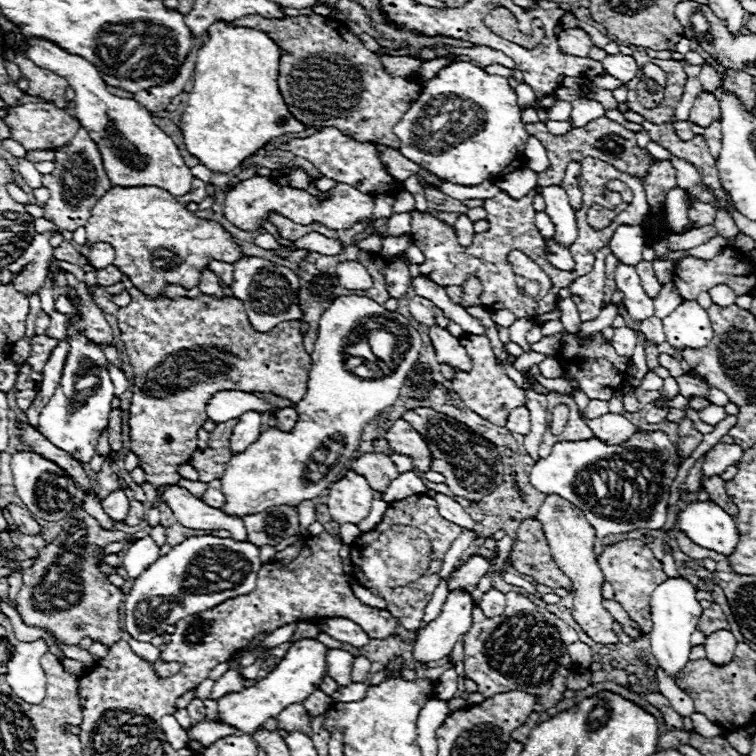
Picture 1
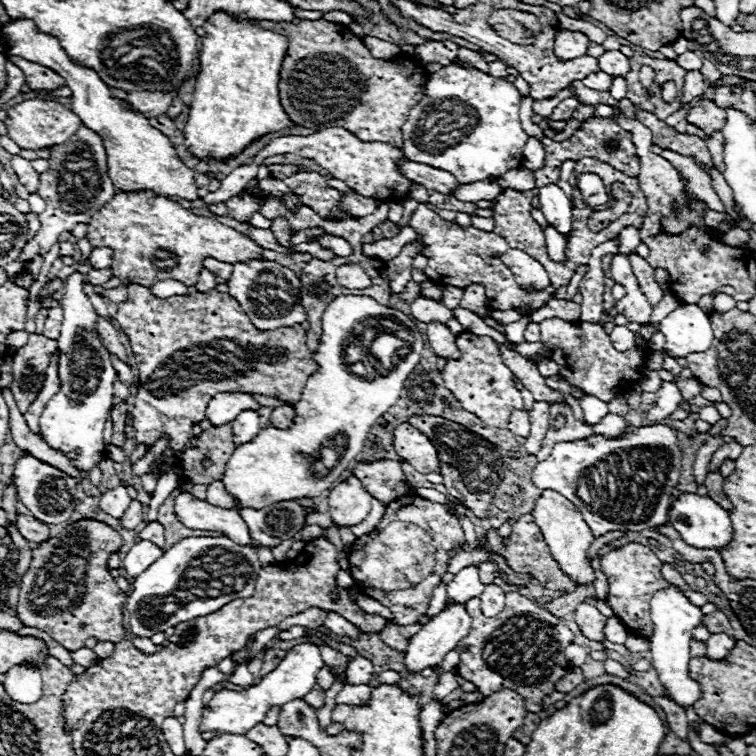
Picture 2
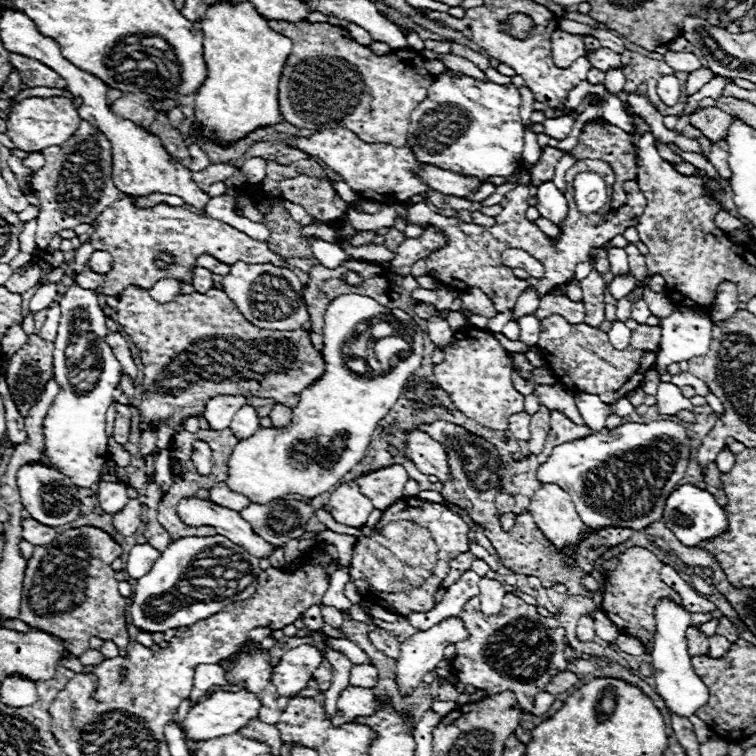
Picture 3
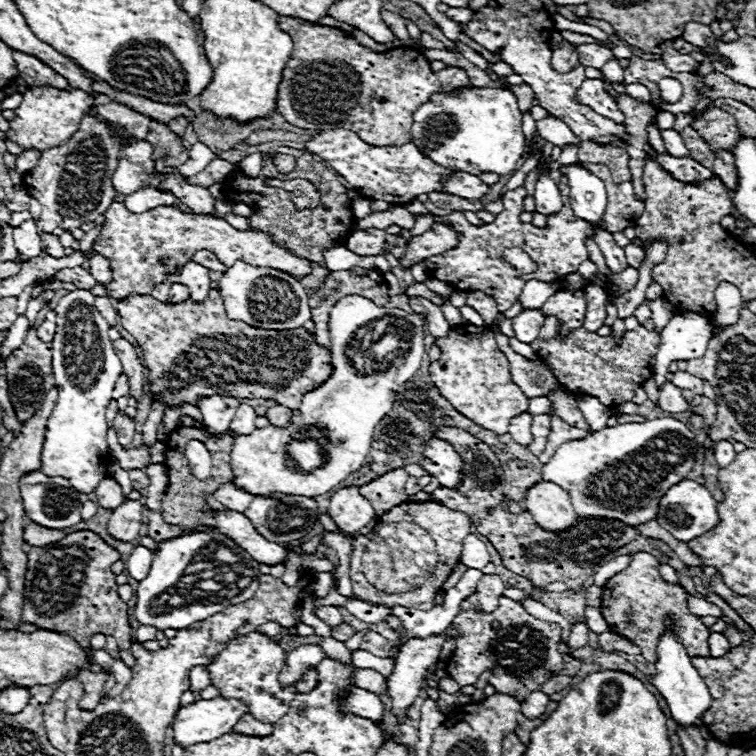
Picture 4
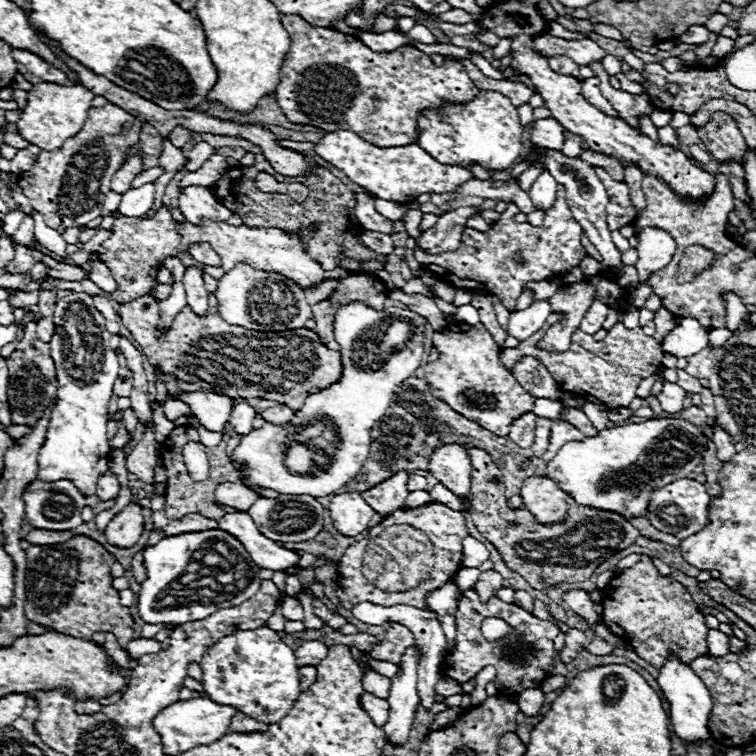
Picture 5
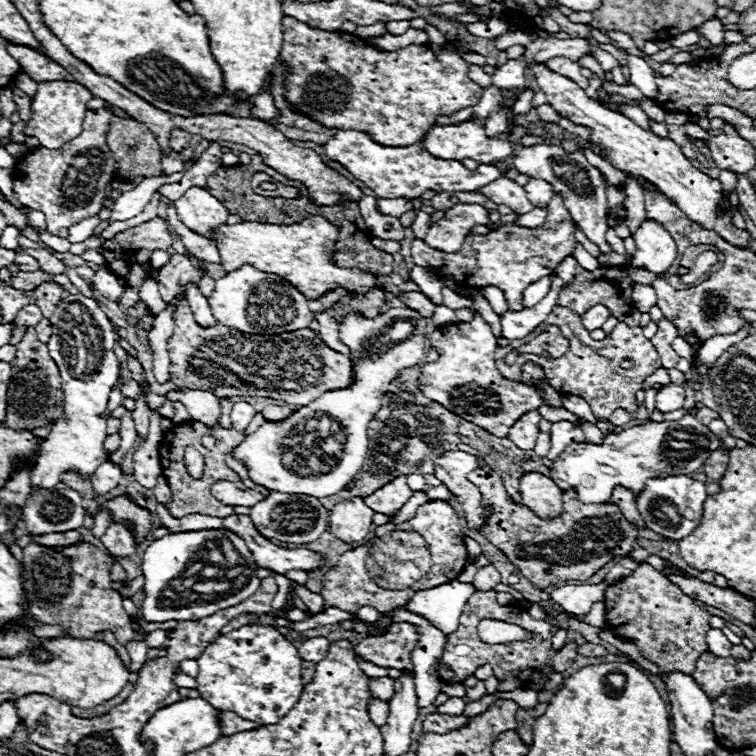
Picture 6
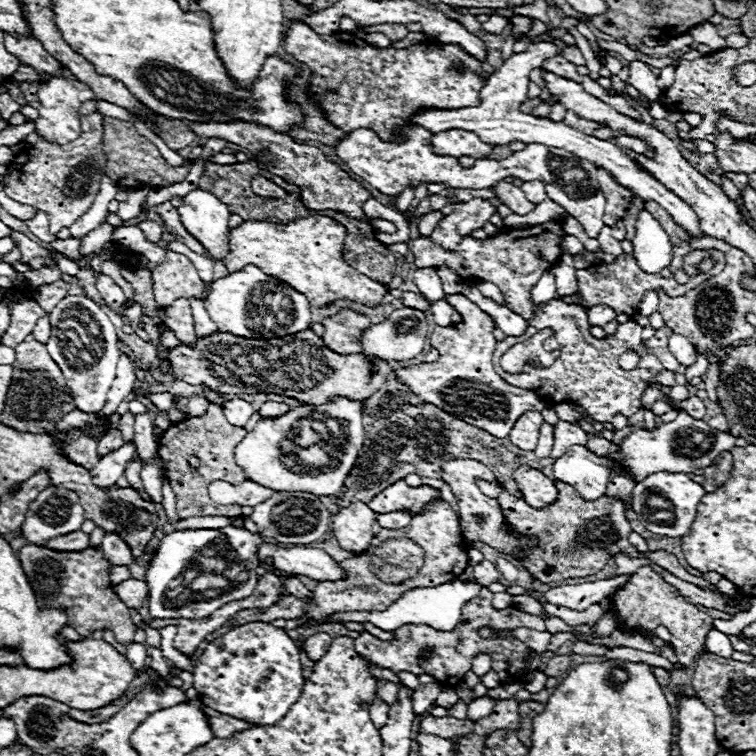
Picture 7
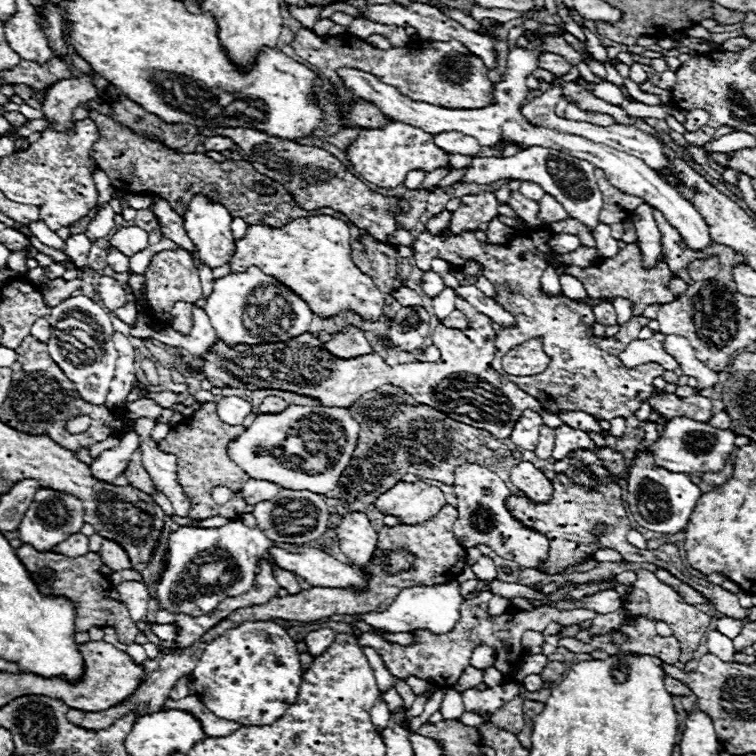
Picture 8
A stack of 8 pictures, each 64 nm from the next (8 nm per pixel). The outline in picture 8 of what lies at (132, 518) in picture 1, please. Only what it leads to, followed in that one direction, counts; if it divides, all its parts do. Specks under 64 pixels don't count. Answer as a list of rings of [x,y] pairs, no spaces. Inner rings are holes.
[[[102,540],[100,556],[104,558],[104,564],[108,568],[112,568],[112,570],[122,570],[122,568],[130,568],[132,566],[128,562],[128,554],[124,552],[124,548],[120,548],[120,544],[116,544],[114,540]]]

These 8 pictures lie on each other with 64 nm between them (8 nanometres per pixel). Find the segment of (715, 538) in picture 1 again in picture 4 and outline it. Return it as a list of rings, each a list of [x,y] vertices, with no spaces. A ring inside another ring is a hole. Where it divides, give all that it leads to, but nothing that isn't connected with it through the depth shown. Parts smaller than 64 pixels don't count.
[[[682,480],[678,484],[674,484],[660,500],[660,512],[658,518],[660,526],[664,530],[668,530],[676,540],[680,542],[688,542],[694,540],[696,536],[702,536],[708,530],[714,530],[720,524],[720,516],[718,516],[718,502],[712,498],[712,494],[698,482],[692,480]]]

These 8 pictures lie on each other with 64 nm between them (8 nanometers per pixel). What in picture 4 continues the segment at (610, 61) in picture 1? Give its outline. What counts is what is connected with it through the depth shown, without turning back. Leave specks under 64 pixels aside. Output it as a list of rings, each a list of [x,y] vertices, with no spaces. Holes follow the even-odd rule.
[[[578,44],[578,60],[584,66],[592,66],[592,68],[602,70],[602,66],[612,58],[614,56],[612,56],[610,48],[604,48],[598,44]]]

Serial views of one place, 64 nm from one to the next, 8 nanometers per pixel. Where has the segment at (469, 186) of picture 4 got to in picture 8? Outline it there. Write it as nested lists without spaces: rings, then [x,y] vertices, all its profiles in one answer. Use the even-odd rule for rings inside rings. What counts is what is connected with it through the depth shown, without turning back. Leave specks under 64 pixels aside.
[[[512,190],[510,192],[510,198],[508,198],[508,206],[520,216],[520,218],[524,218],[526,222],[528,222],[528,226],[530,228],[540,228],[540,226],[546,226],[542,220],[538,220],[536,218],[536,214],[538,214],[538,202],[534,202],[534,200],[528,200],[528,198],[524,198],[518,190]]]

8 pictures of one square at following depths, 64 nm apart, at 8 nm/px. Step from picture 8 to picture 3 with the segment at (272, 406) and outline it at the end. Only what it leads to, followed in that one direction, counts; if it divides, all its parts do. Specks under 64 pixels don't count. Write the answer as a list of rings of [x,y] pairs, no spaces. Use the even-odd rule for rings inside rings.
[[[276,404],[272,408],[272,412],[270,412],[270,420],[272,420],[272,424],[276,428],[286,428],[290,424],[290,420],[292,420],[292,408],[282,406],[282,404]]]

